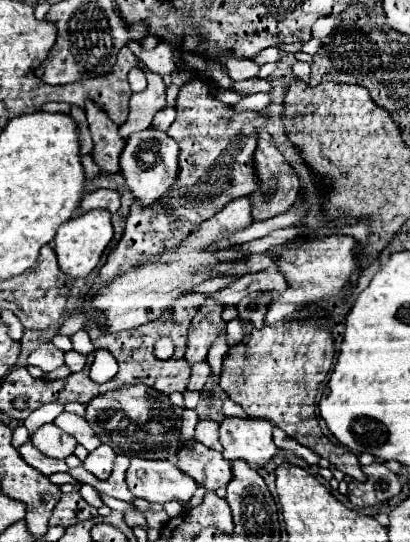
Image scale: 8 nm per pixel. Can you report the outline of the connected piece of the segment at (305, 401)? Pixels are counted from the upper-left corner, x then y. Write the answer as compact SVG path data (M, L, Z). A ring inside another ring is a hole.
M325 313L313 315L309 319L263 325L261 329L257 329L251 321L245 321L245 323L251 327L249 341L237 343L223 357L223 371L219 381L221 389L227 391L227 395L235 403L239 403L249 417L271 419L289 437L313 449L317 455L325 457L341 473L357 481L365 481L357 455L353 455L343 445L333 445L329 437L323 435L315 415L315 397L317 397L319 383L329 373L335 357L333 333Z

